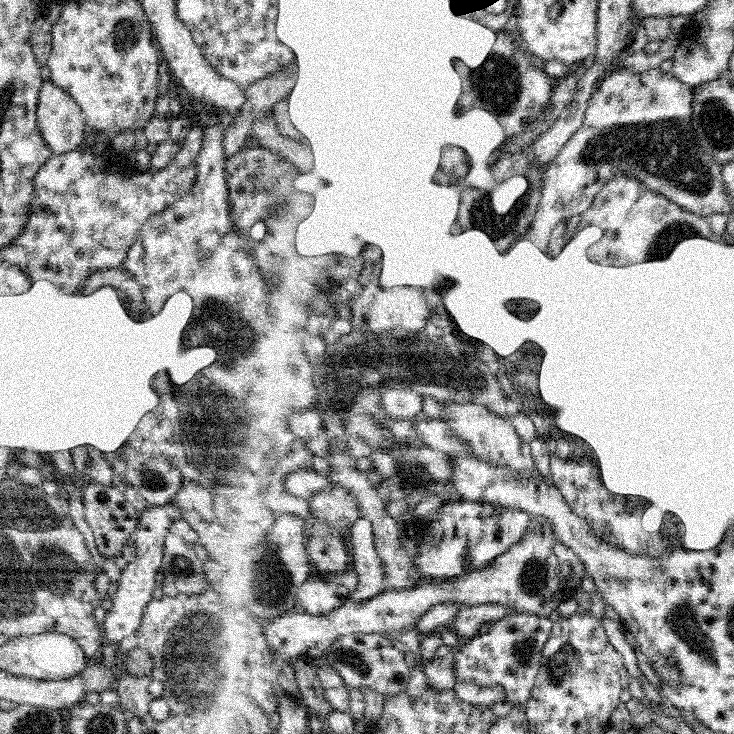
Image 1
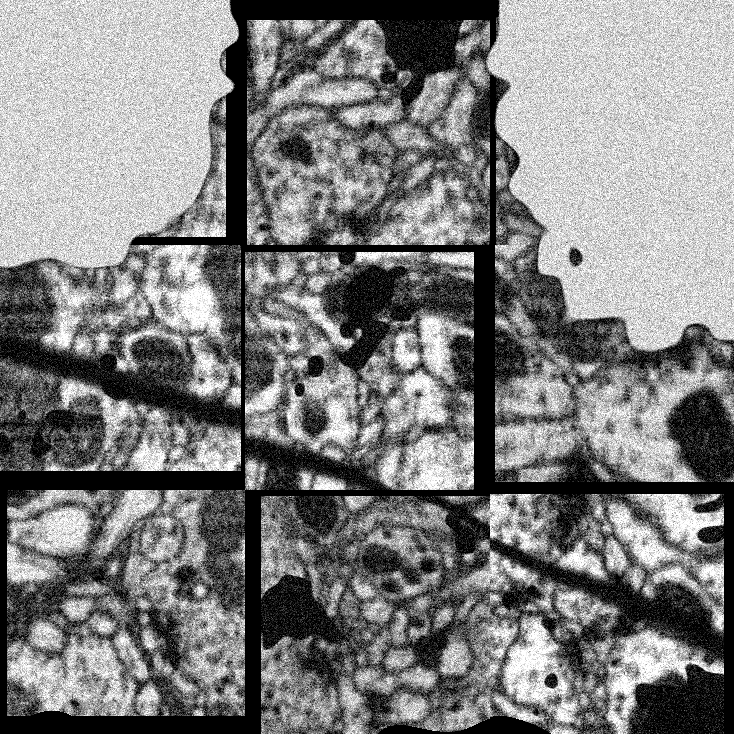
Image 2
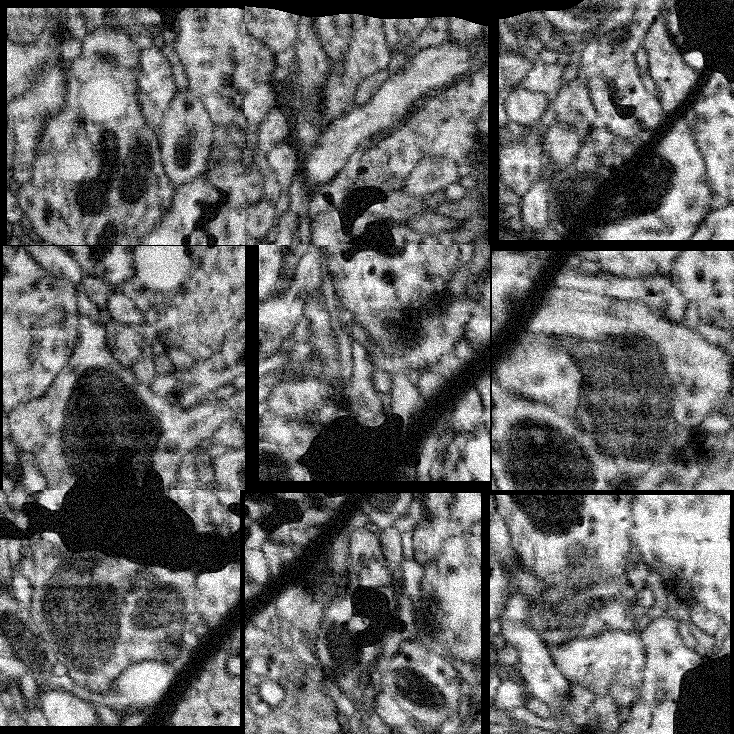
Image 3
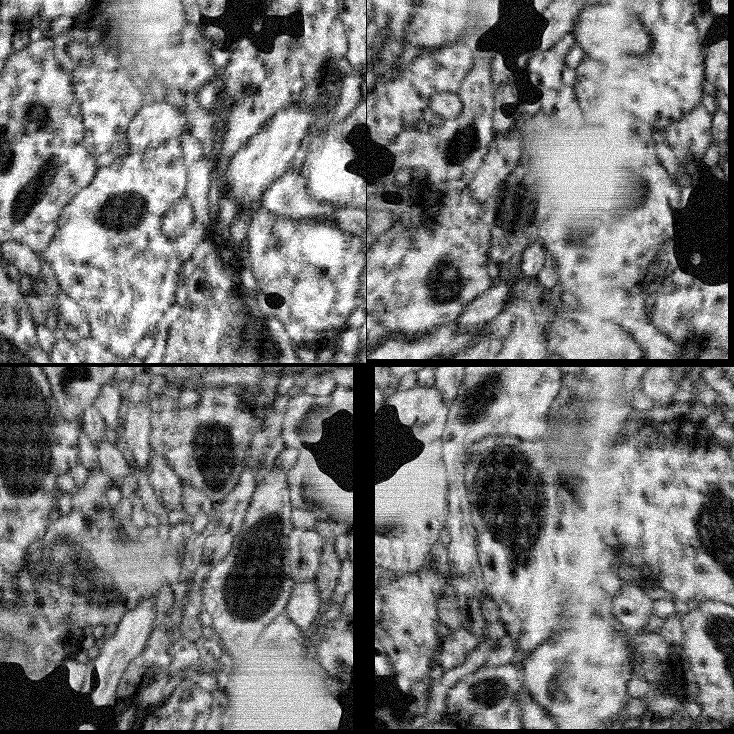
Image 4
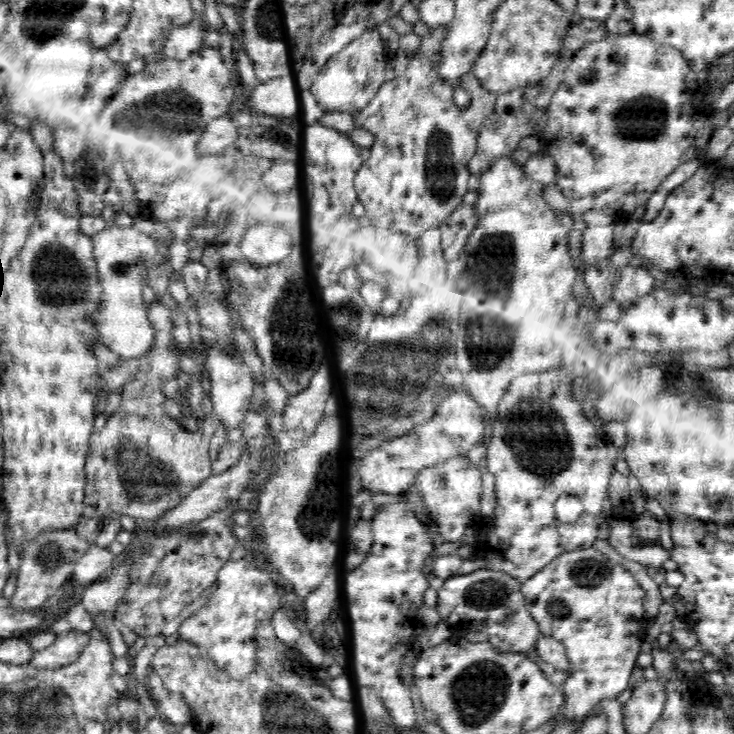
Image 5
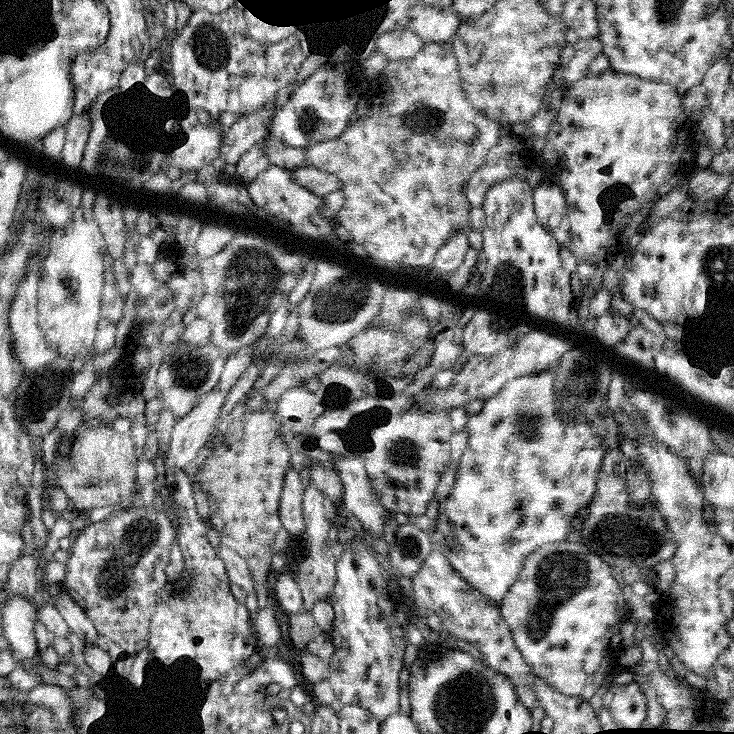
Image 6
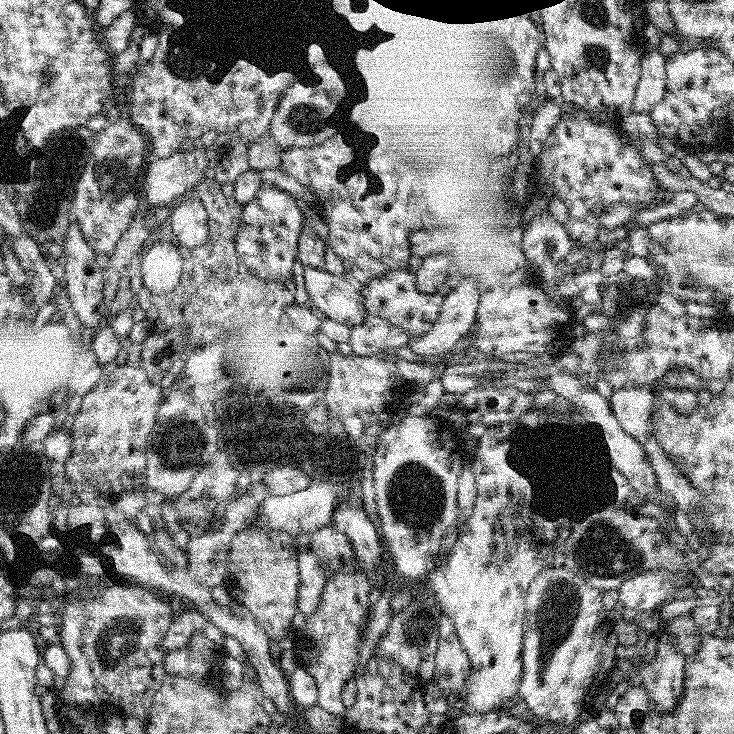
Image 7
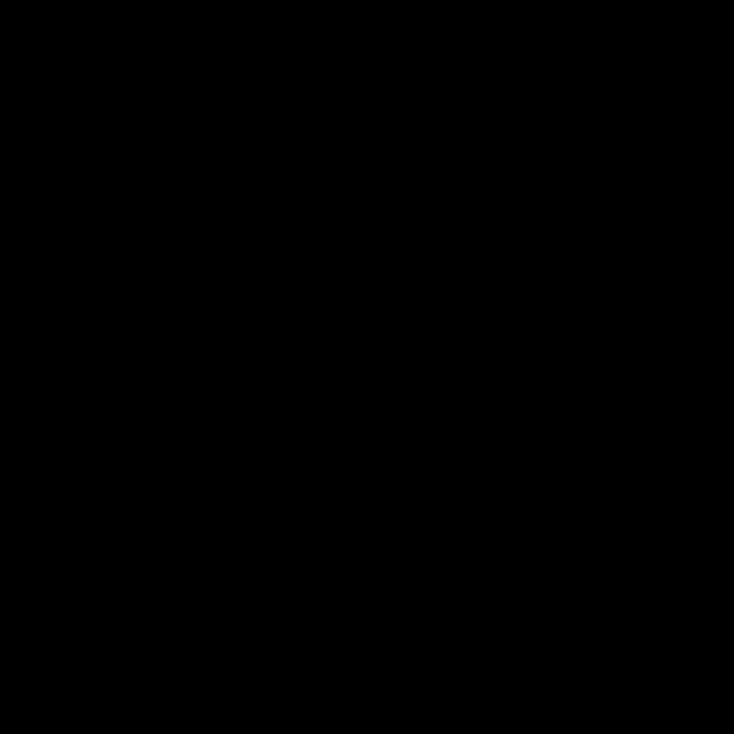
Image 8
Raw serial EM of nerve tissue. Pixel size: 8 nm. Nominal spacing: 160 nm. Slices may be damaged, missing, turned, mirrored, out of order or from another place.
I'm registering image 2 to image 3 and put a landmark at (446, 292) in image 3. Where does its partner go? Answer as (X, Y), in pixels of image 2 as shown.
(359, 217)

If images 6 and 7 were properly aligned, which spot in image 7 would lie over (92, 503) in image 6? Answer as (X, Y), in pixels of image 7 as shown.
(94, 565)

